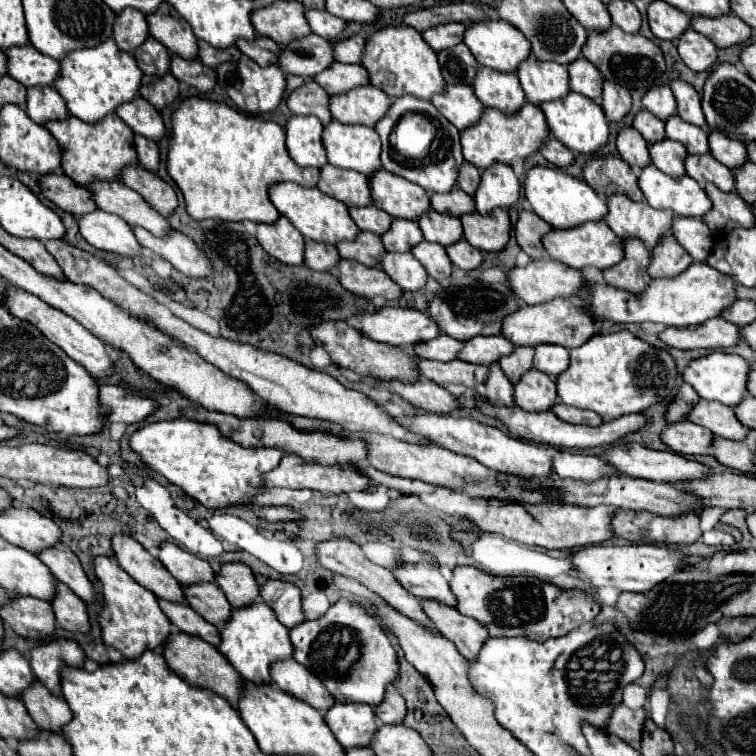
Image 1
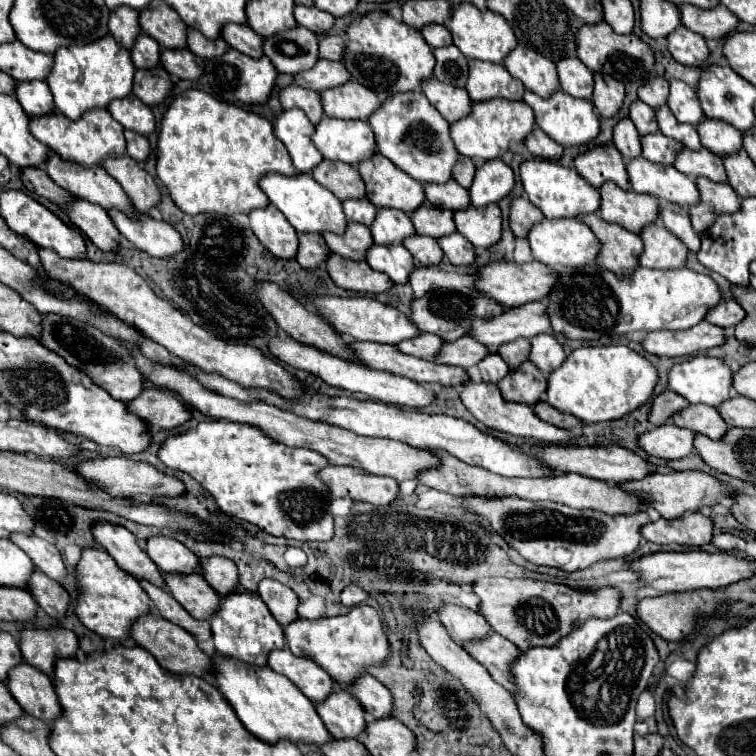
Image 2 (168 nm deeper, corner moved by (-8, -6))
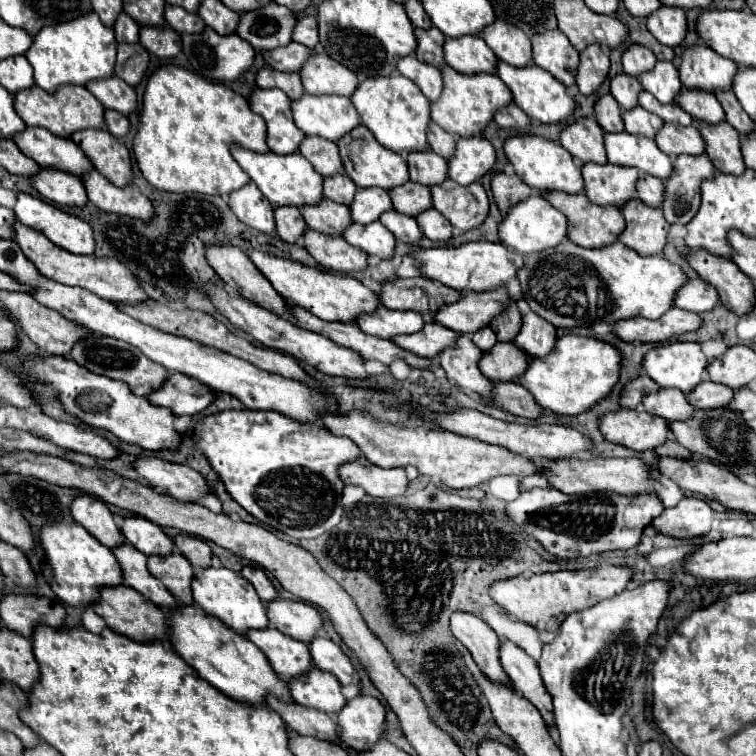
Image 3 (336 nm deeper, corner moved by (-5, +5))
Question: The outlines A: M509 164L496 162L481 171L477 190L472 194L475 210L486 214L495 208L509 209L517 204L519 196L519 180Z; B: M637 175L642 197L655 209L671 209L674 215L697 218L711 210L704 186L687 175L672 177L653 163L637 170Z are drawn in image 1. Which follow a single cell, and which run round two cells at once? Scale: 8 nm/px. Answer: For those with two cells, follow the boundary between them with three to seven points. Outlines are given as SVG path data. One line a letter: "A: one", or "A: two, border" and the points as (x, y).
A: one
B: one

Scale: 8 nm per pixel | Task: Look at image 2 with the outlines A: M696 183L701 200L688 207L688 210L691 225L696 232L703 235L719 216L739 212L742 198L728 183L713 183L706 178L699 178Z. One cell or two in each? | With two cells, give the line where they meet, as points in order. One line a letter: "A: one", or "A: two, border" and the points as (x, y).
A: one

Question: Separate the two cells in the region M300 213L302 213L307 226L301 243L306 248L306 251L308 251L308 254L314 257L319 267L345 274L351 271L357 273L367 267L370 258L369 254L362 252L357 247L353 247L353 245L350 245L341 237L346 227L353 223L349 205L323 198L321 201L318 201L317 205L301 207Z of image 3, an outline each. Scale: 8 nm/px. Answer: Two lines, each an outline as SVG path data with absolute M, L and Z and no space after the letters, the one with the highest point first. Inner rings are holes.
M325 198L317 205L301 207L300 213L307 228L325 235L341 236L346 227L353 223L349 205Z
M306 229L301 243L319 267L336 273L357 273L369 264L369 254L343 240L341 236L325 235Z

